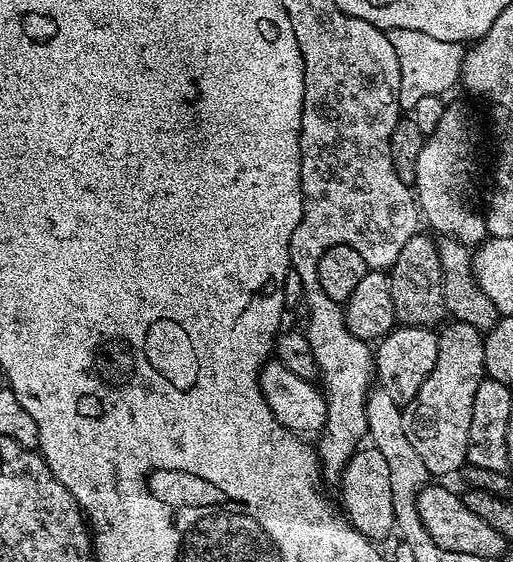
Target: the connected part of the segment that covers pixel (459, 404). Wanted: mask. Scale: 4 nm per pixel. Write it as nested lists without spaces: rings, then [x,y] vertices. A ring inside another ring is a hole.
[[[450,321],[437,332],[437,337],[438,352],[432,373],[420,385],[418,396],[401,408],[404,433],[431,476],[446,475],[467,462],[472,401],[478,382],[484,377],[483,336],[474,327]]]

